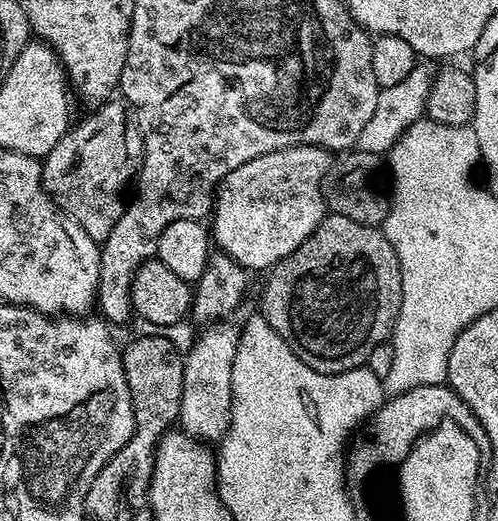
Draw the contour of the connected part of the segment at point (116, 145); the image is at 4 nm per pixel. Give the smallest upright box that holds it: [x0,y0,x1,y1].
[41,96,142,244]

